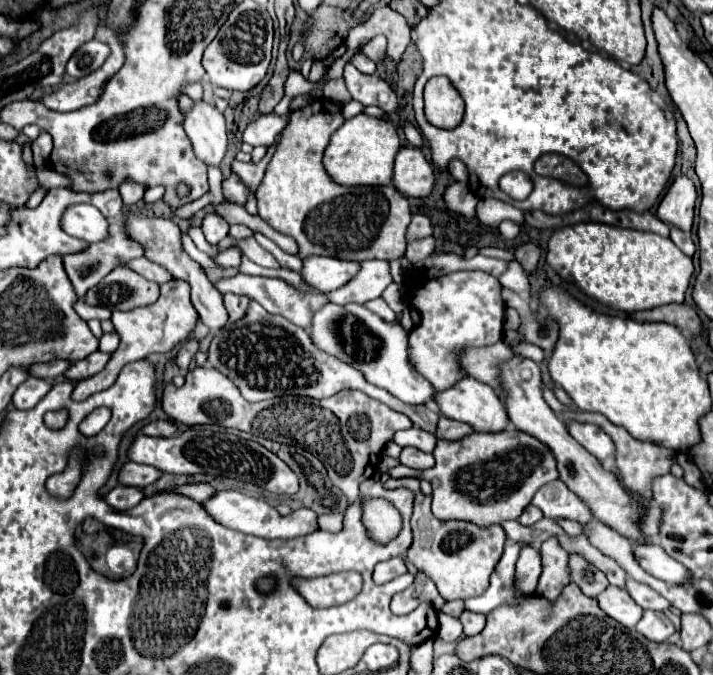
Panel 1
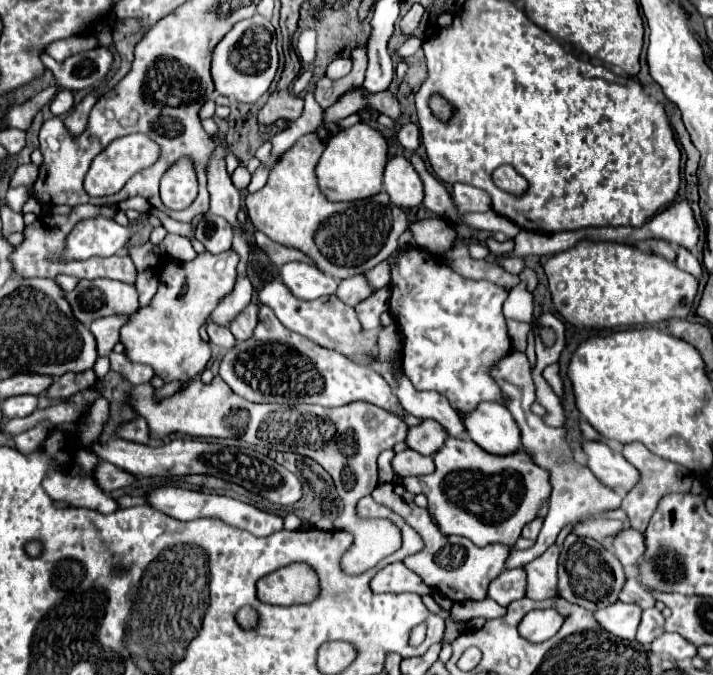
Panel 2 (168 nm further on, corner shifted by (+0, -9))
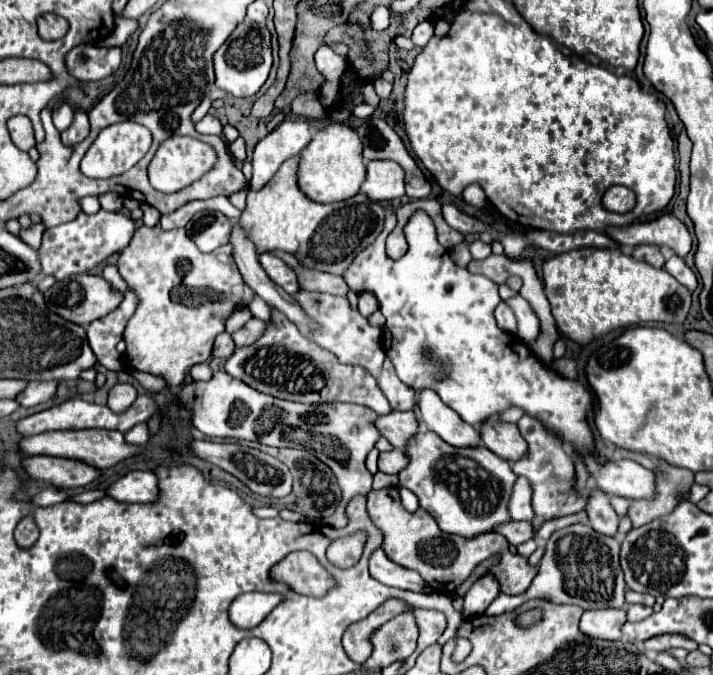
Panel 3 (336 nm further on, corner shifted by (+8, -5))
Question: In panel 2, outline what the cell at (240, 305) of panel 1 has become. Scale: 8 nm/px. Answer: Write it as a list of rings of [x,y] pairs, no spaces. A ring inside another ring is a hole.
[[[250,302],[232,322],[230,322],[230,332],[238,342],[248,340],[252,336],[252,330],[258,322],[258,304]]]

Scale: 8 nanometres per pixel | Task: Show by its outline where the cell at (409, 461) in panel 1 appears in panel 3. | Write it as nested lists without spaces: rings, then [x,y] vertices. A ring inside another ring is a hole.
[[[402,450],[380,452],[380,456],[378,456],[378,470],[384,474],[398,474],[406,466],[408,466],[408,458]]]

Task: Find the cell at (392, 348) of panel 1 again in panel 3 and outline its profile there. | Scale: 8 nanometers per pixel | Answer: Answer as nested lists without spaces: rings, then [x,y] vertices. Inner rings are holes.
[[[422,390],[418,396],[418,414],[426,428],[436,432],[444,442],[458,448],[476,448],[480,434],[474,426],[468,426],[456,412],[452,412],[432,390]]]

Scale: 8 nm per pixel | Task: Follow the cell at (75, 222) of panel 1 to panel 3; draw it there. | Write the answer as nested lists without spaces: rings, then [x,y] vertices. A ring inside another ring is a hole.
[[[100,210],[92,216],[80,212],[68,224],[60,224],[56,228],[44,230],[42,246],[38,250],[40,262],[42,262],[42,272],[54,276],[56,280],[64,280],[72,274],[90,272],[94,266],[104,262],[108,256],[124,250],[128,246],[128,242],[132,240],[134,230],[136,230],[134,220],[124,216],[122,212]]]

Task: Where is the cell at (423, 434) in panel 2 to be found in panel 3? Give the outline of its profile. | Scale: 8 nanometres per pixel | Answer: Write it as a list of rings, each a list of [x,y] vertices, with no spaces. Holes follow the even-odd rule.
[[[392,410],[390,414],[376,418],[376,428],[394,448],[404,448],[406,442],[416,434],[418,420],[414,412]]]

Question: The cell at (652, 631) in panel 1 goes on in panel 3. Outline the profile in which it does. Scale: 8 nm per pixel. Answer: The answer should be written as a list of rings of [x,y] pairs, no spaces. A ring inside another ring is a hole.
[[[628,604],[626,608],[626,616],[630,622],[638,622],[642,618],[648,618],[652,614],[652,608],[644,606],[644,604]]]

